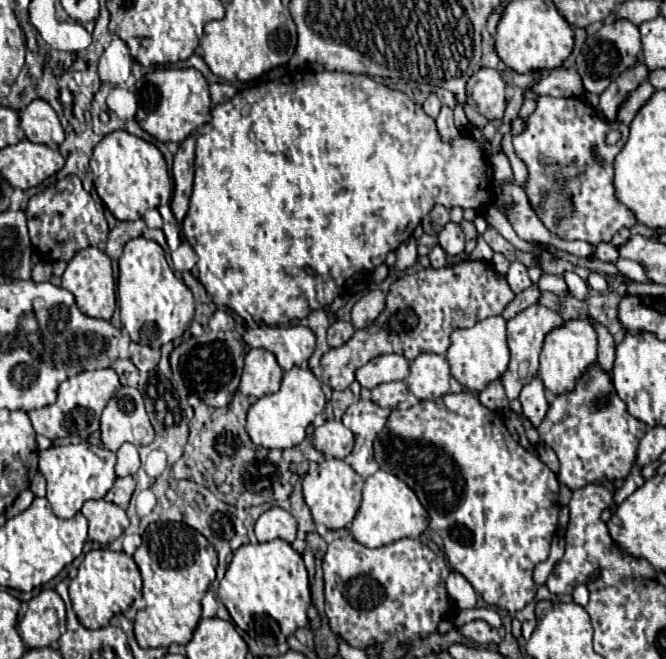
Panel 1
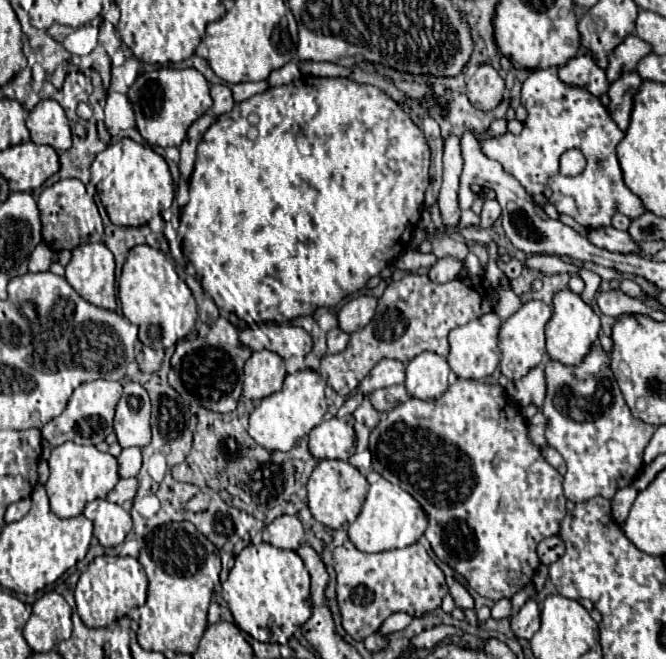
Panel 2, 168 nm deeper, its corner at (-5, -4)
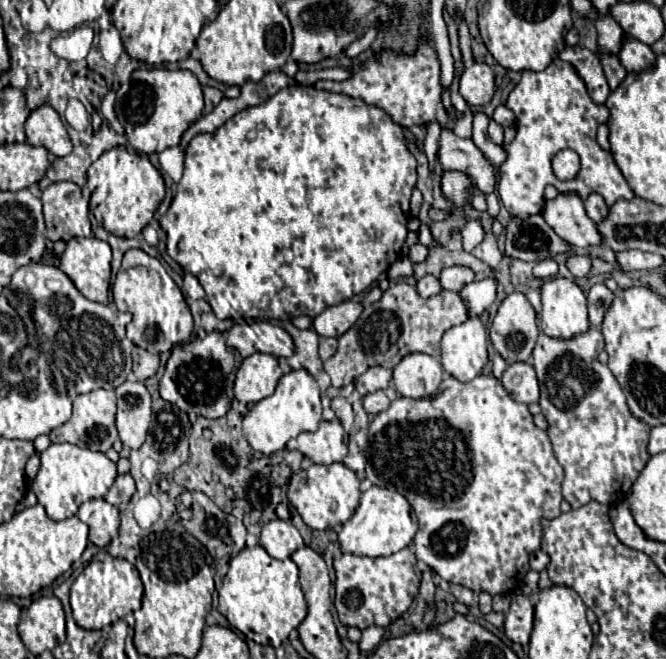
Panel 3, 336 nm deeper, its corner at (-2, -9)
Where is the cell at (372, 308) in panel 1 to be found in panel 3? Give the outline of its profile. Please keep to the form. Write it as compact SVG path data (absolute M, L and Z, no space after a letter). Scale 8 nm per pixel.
M345 300L343 304L331 306L327 310L323 310L319 316L313 318L313 330L319 336L333 336L339 338L343 332L347 332L355 320L359 318L359 314L363 312L363 306L355 300Z

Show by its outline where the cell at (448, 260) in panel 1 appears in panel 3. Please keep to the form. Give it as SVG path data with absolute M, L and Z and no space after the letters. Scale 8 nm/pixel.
M427 274L421 280L417 280L415 288L417 288L417 292L419 292L421 298L429 298L429 296L435 296L441 290L441 284L439 284L439 280L435 276Z

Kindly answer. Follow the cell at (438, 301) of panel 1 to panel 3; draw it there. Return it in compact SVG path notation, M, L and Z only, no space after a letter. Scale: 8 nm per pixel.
M405 282L391 286L383 292L381 300L367 306L359 320L339 338L337 352L325 362L325 372L331 376L333 386L347 386L371 366L395 368L399 360L411 352L423 352L439 358L441 336L451 326L467 320L467 308L457 292L441 290L431 298L421 298L415 286Z

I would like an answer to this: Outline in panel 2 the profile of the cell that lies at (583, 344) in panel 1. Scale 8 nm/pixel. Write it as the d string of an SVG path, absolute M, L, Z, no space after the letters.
M562 289L554 295L554 315L546 325L546 351L552 361L558 361L566 367L576 367L584 361L590 353L592 345L596 343L600 333L600 317L586 305L580 295L572 293L570 289Z

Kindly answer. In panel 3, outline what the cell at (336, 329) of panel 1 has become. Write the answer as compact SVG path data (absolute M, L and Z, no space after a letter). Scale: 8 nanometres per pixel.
M321 338L319 340L319 354L321 354L321 360L327 360L335 354L335 348L337 348L337 340L335 338Z

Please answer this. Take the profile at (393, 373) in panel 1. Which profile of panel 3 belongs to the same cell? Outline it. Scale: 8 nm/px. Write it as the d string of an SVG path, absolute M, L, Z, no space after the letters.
M373 366L373 368L369 368L367 372L363 372L363 374L355 380L355 388L365 396L369 394L369 392L387 388L387 386L391 384L391 376L393 376L393 372L391 372L389 368Z

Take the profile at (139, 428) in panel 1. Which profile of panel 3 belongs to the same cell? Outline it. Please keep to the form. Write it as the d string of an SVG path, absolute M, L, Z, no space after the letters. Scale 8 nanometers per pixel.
M123 382L117 388L117 430L123 446L137 450L151 422L151 394L143 382Z

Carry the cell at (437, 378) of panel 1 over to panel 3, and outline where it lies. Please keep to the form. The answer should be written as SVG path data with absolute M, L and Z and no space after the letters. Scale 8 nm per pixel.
M407 354L393 368L393 386L401 396L431 396L441 384L443 366L429 354Z

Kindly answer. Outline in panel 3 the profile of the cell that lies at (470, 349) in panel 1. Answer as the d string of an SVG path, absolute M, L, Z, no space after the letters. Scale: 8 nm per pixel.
M473 316L459 326L451 326L441 338L441 364L459 382L473 380L487 364L487 330Z

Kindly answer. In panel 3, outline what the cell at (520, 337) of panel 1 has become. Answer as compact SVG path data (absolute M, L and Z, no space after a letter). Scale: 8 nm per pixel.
M521 290L511 292L501 302L491 322L489 336L495 350L507 362L531 362L531 348L535 348L539 328L535 310Z

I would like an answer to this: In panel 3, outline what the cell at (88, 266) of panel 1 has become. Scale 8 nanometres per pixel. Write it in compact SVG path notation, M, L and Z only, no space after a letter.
M71 238L61 256L59 268L71 276L73 284L89 300L107 304L111 248L107 242L91 238Z

